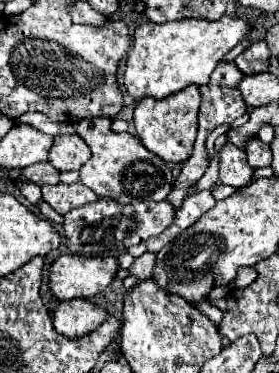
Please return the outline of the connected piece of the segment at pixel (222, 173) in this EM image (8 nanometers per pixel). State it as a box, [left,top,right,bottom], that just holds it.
[219,145,253,187]

